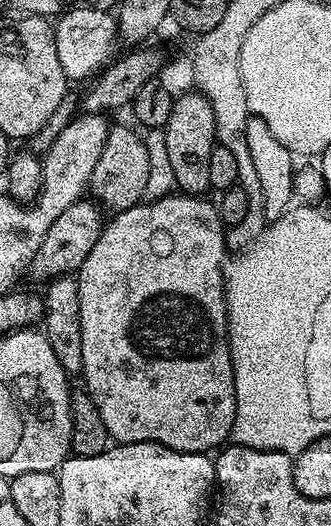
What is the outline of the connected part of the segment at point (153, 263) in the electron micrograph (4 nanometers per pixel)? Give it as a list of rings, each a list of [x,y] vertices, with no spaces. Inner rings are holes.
[[[173,191],[166,197],[155,201],[143,200],[131,209],[113,214],[103,224],[100,239],[96,239],[96,247],[88,251],[88,259],[84,259],[82,268],[76,274],[80,291],[80,335],[84,335],[84,367],[80,377],[81,380],[86,380],[84,391],[92,399],[92,403],[96,403],[96,411],[100,411],[100,419],[104,419],[104,427],[115,442],[131,445],[147,441],[181,453],[209,454],[210,449],[217,450],[230,441],[232,423],[236,419],[236,387],[226,314],[224,266],[228,260],[228,233],[218,214],[217,204],[213,200],[206,200],[210,199],[202,195]]]

